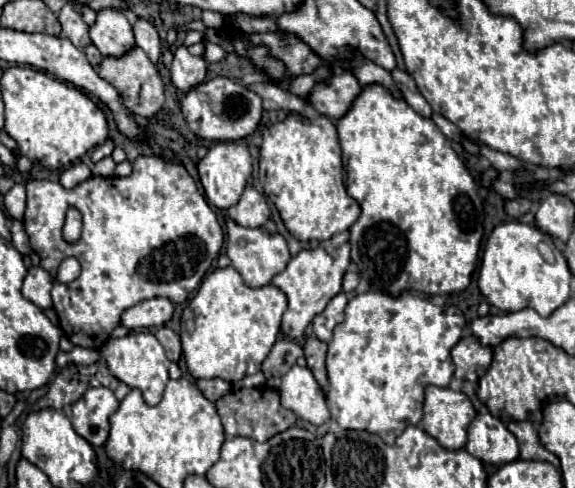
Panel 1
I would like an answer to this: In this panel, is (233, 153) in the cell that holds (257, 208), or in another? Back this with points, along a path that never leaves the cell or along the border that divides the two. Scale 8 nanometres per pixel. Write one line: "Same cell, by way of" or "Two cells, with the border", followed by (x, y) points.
Two cells, with the border (225, 213), (231, 206), (239, 202), (244, 189), (251, 182)

